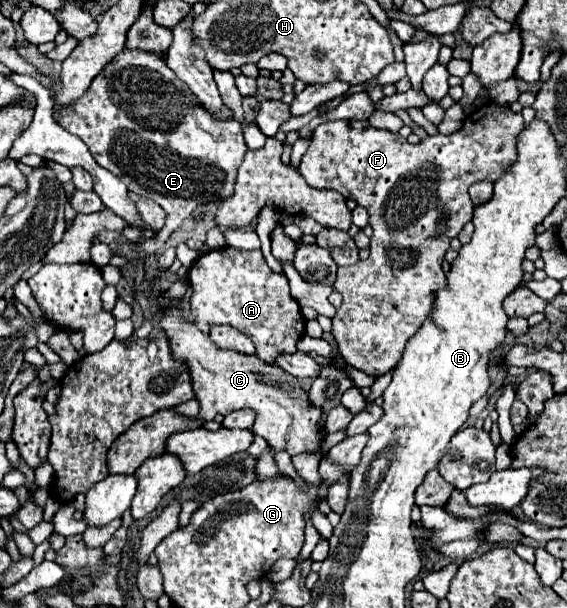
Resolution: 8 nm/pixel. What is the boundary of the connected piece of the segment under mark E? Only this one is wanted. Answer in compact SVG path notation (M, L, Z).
M123 49L105 69L93 79L85 95L63 111L61 127L69 133L75 133L89 147L93 159L117 175L129 191L153 199L159 203L167 215L165 225L155 239L138 243L138 249L144 252L160 253L171 233L187 219L199 205L205 205L213 199L227 199L233 195L237 167L243 161L247 151L241 123L217 121L213 119L191 95L185 83L167 67L165 59L157 53L147 53L139 49Z

